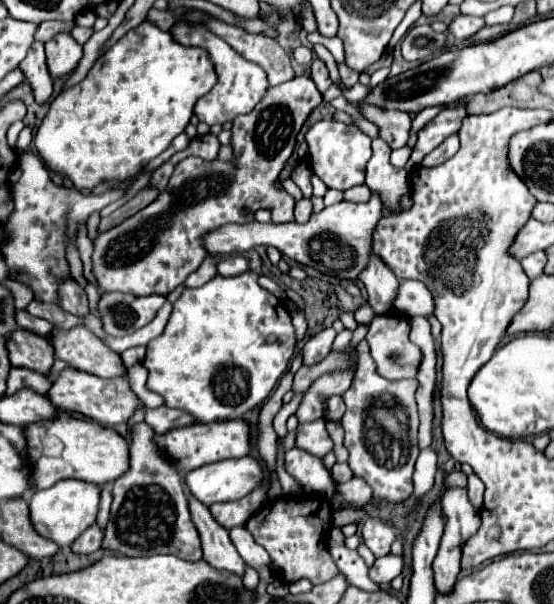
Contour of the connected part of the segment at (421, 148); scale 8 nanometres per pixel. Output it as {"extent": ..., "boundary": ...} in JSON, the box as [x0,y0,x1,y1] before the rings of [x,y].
{"extent":[406,107,466,171],"boundary":[[[458,107],[458,109],[448,109],[448,111],[444,109],[432,121],[428,121],[418,133],[418,143],[406,163],[406,169],[408,171],[418,169],[424,155],[428,155],[432,149],[436,149],[450,133],[456,133],[464,117],[466,117],[466,109]]]}

